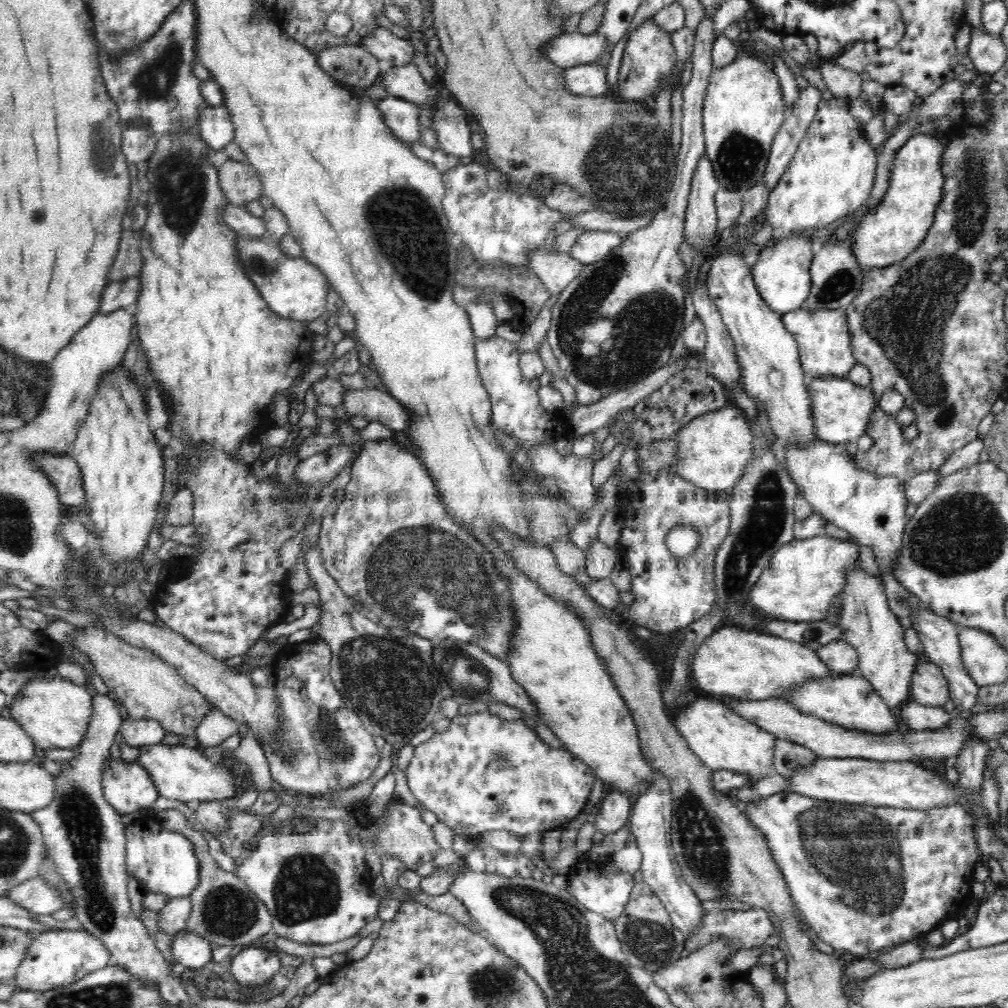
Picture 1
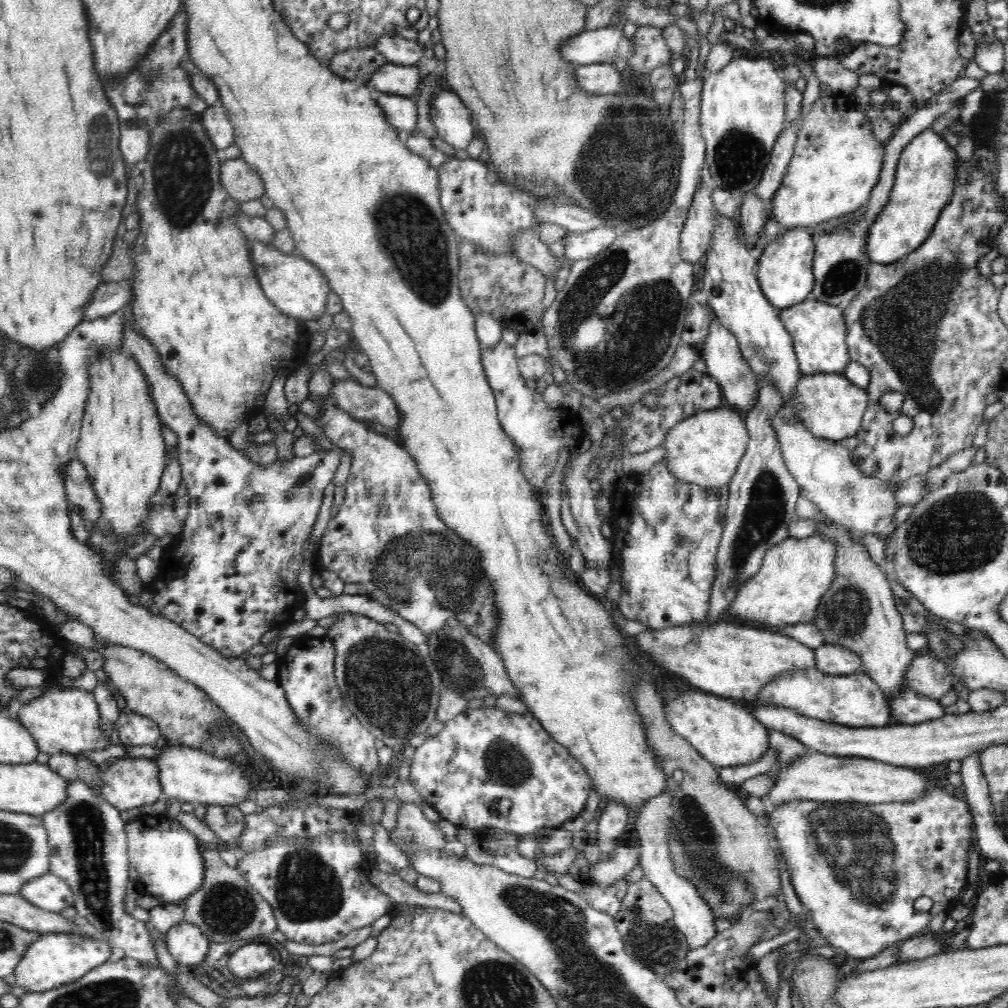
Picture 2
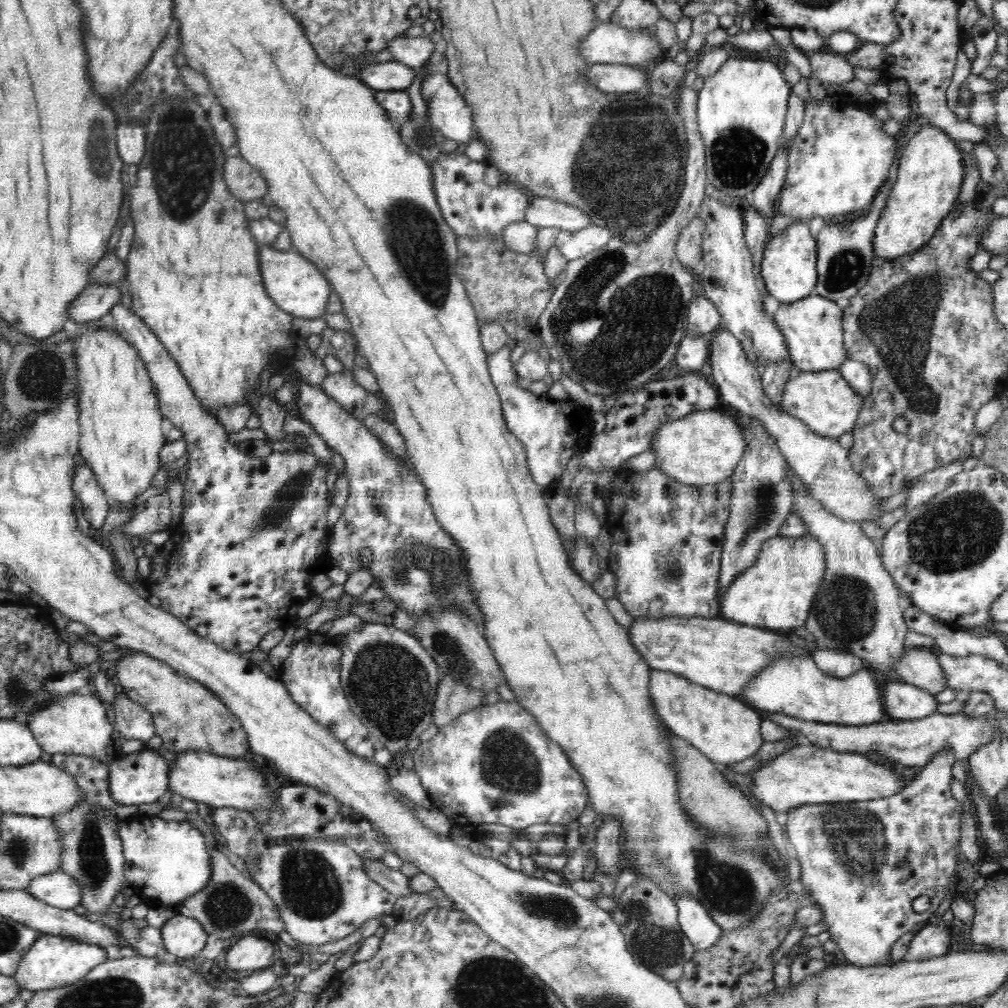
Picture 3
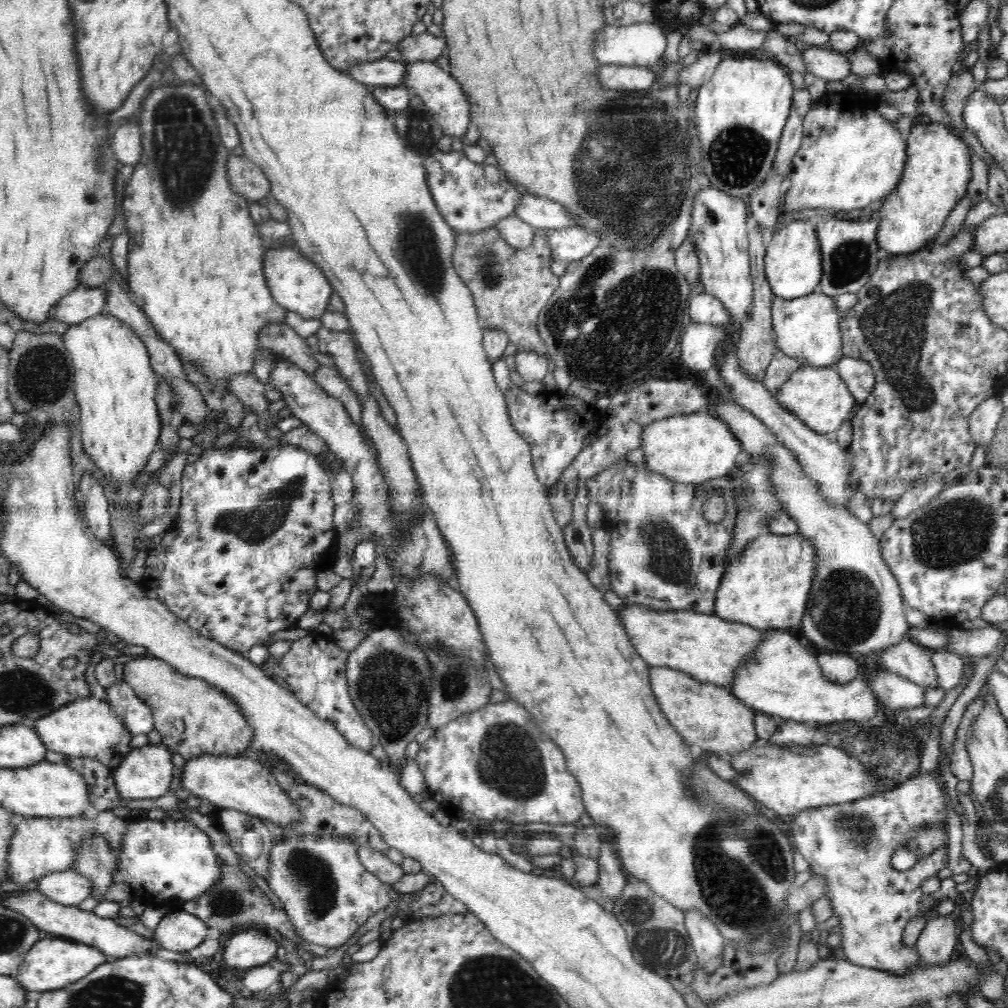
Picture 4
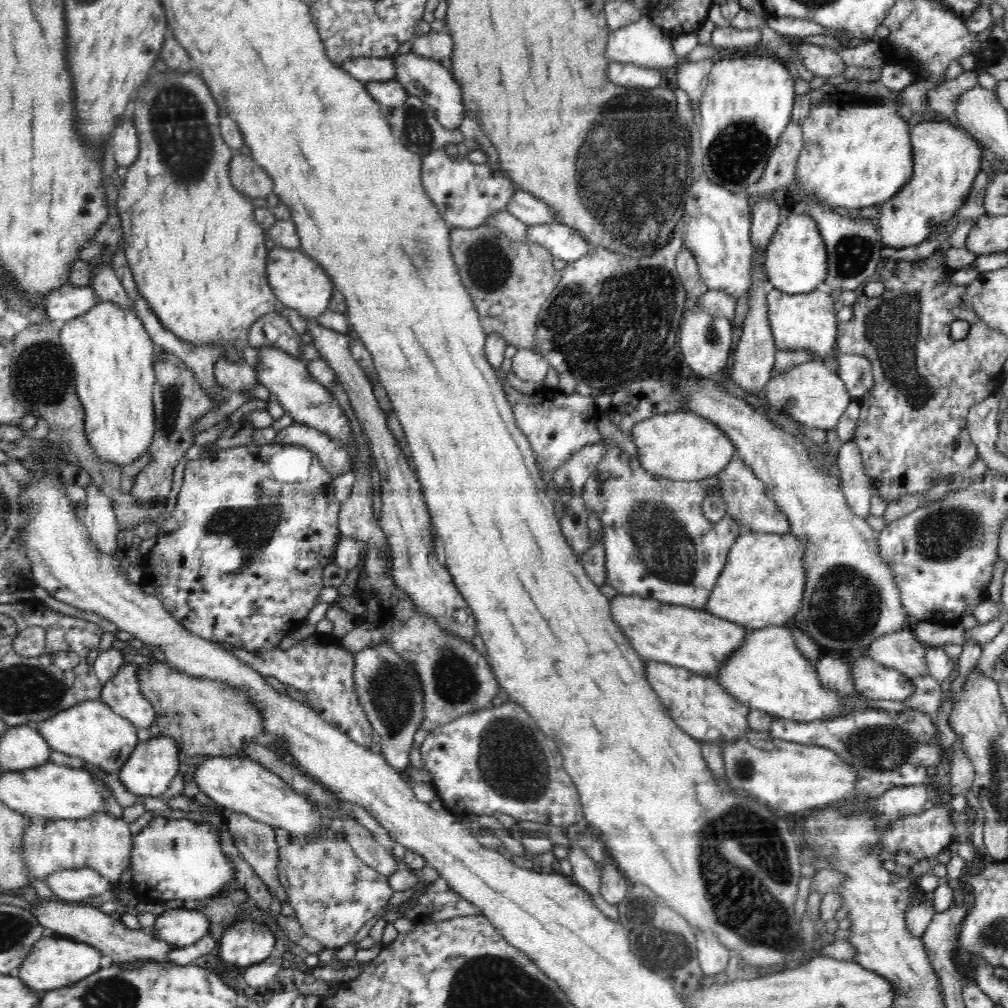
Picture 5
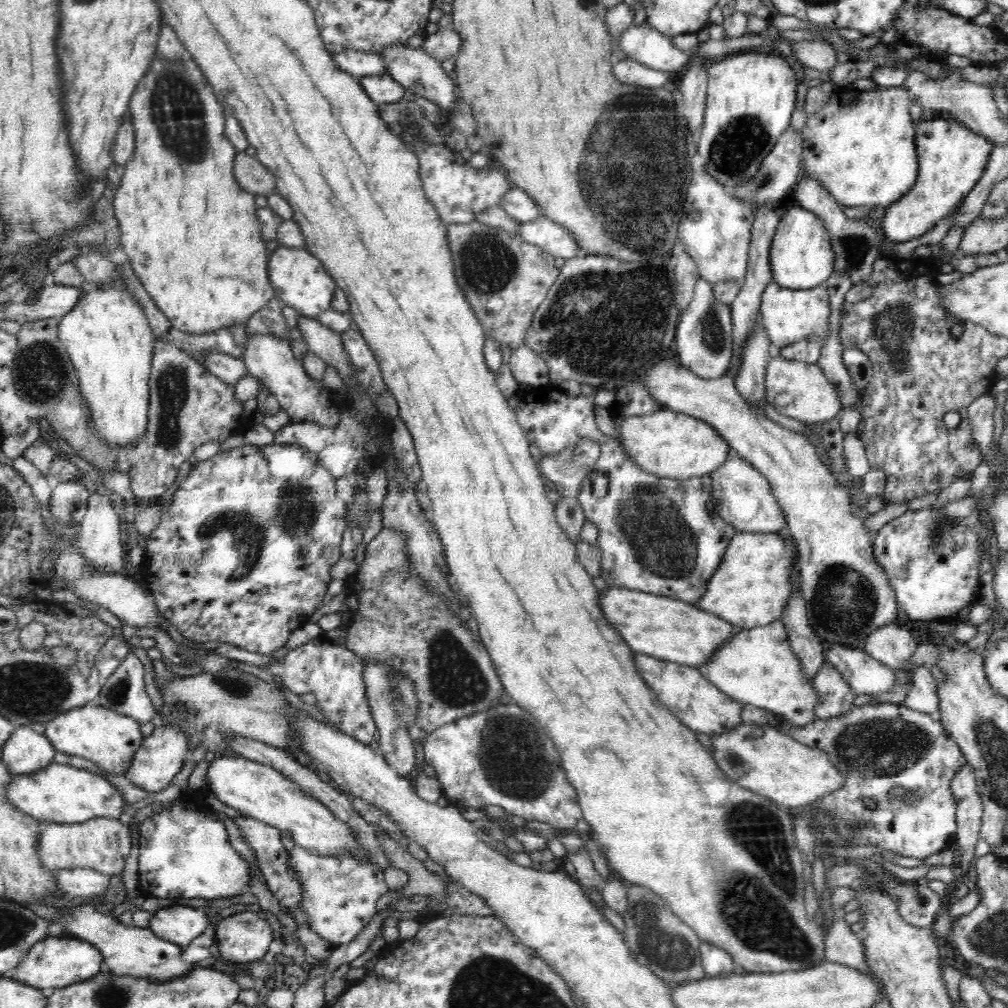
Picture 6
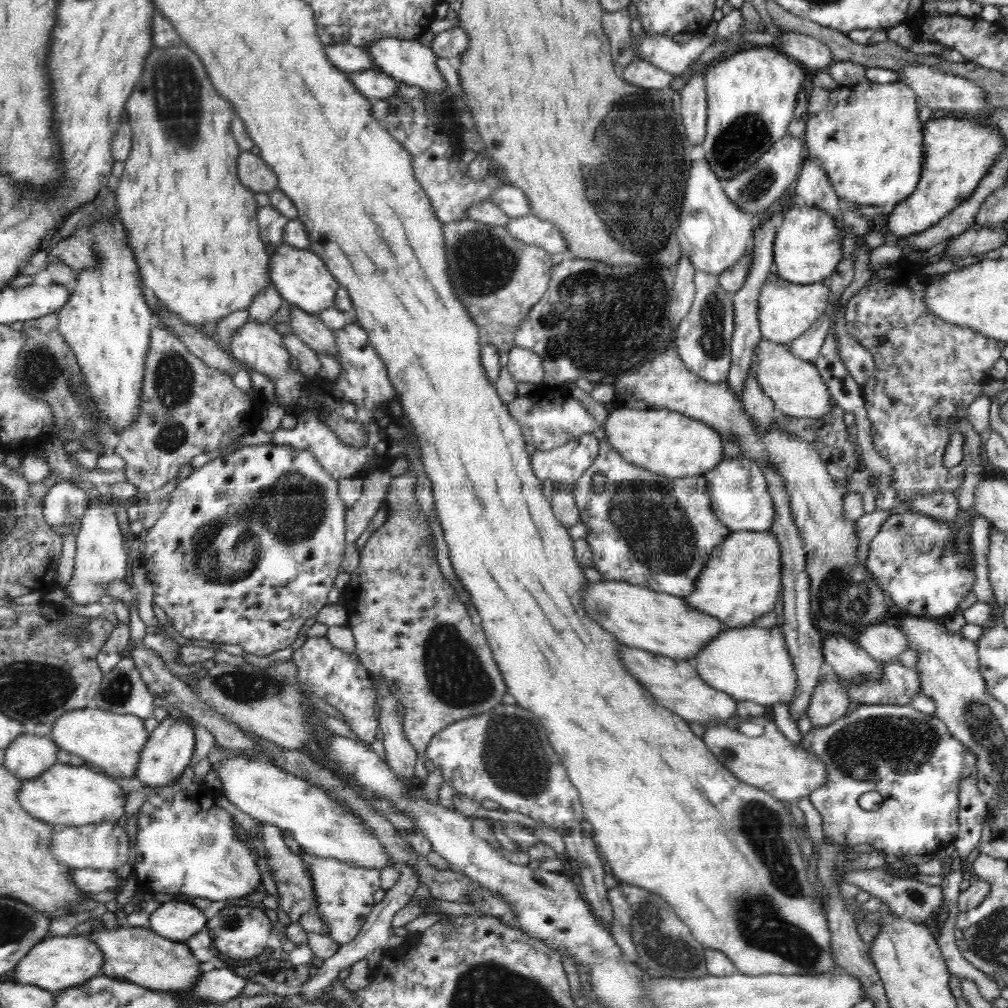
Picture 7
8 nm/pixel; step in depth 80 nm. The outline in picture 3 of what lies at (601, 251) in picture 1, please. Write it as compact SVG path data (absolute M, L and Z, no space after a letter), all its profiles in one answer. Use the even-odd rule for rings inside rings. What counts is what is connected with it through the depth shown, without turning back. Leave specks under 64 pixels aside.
M593 224L578 232L561 230L556 236L554 245L559 248L564 258L573 261L606 246L612 237L610 229Z

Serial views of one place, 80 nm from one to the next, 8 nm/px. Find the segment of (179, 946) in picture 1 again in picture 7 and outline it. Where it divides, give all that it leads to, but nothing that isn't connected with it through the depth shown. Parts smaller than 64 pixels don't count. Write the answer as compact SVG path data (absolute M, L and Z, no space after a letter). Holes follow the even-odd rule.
M173 900L150 908L149 927L174 942L186 942L207 926L207 918L192 902Z

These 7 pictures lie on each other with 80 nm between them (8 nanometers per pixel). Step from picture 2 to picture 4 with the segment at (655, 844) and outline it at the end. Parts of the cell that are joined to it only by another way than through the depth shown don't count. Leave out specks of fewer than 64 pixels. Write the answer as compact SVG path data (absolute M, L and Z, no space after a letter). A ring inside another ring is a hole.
M696 910L684 914L684 924L688 931L691 945L696 953L702 970L714 972L721 963L724 937L716 925L701 916Z

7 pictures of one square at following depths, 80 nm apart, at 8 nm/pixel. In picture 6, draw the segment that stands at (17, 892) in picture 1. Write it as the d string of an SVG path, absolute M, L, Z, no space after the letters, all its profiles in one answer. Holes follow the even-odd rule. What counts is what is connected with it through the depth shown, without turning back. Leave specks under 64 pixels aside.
M89 868L55 869L57 888L68 897L90 897L102 894L110 884L111 876Z

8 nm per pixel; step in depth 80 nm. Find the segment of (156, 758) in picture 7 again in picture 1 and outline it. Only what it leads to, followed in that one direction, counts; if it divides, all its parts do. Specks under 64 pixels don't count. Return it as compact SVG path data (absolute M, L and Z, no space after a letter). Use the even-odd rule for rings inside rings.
M109 758L102 775L104 799L121 815L151 808L160 794L136 761Z

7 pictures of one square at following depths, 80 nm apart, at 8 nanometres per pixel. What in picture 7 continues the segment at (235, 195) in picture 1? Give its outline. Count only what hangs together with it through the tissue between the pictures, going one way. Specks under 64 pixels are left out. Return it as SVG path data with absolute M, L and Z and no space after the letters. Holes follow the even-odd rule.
M241 151L237 158L239 181L255 193L269 193L278 186L277 174L257 155Z

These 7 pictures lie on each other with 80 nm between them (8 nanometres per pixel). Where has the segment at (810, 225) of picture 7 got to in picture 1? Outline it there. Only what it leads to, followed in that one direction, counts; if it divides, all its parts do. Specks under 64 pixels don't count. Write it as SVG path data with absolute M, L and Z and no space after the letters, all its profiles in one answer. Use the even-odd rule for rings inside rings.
M797 232L791 237L783 236L777 243L762 248L752 266L751 273L760 297L780 315L800 309L810 295L812 279L809 270L813 261L811 241L806 232Z

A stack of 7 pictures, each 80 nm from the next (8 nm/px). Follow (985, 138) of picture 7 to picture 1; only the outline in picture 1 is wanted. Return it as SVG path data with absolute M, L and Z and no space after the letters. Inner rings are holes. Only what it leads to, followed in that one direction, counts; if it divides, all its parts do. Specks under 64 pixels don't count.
M932 133L914 135L902 146L898 147L892 161L892 168L886 189L886 194L880 199L878 205L870 208L858 227L850 236L850 248L854 253L860 268L886 268L894 262L904 260L924 240L931 229L936 206L943 197L944 175L940 168L940 159L943 153L943 143L936 139Z

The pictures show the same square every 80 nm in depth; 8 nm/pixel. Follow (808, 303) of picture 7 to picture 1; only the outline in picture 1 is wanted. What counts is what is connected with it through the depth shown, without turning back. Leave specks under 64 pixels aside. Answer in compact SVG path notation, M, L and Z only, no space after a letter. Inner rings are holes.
M800 308L783 315L783 324L798 343L800 363L807 379L848 378L848 374L857 366L850 347L851 337L844 309L812 312Z

